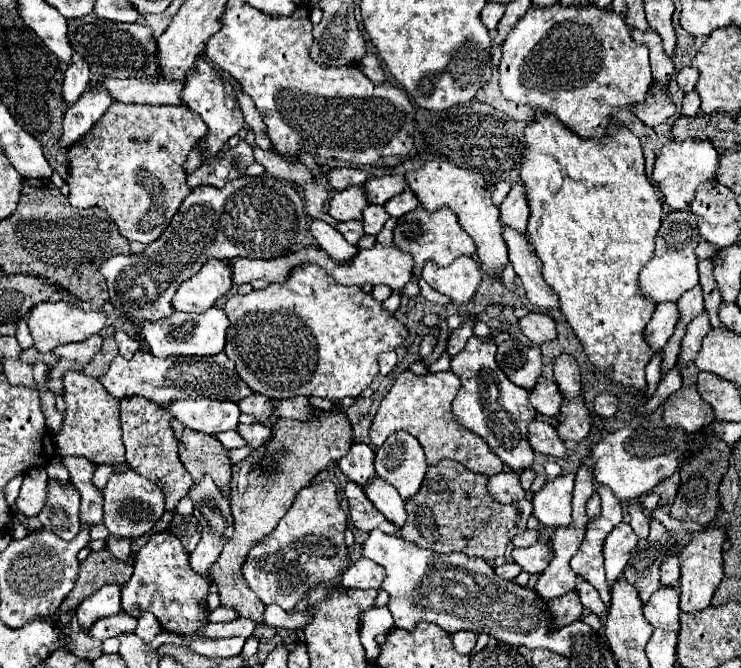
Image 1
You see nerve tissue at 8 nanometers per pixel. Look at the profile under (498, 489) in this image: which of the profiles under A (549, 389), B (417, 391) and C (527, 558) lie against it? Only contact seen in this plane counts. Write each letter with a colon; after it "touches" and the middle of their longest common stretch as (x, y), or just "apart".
A: apart
B: touches (498, 473)
C: apart

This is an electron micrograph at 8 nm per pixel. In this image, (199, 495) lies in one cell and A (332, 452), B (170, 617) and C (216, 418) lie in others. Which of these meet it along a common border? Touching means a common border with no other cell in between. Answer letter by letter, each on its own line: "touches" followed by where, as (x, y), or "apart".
A: touches (227, 540)
B: touches (195, 570)
C: apart

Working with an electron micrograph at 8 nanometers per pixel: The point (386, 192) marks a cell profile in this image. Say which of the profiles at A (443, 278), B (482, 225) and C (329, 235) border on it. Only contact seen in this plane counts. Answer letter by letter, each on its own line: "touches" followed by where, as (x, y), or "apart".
A: apart
B: touches (406, 181)
C: apart

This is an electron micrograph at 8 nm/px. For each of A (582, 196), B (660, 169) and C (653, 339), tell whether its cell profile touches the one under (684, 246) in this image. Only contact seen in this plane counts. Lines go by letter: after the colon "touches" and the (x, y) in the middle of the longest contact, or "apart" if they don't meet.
A: touches (645, 264)
B: touches (680, 210)
C: touches (666, 302)

